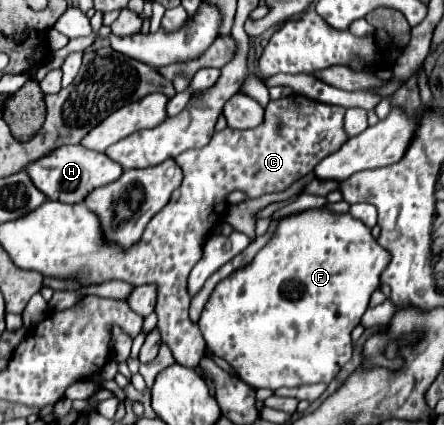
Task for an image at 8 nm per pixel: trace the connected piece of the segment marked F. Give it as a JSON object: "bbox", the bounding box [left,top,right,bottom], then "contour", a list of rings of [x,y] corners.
{"bbox":[199,210,389,390],"contour":[[[305,210],[299,212],[295,216],[283,218],[283,222],[279,222],[277,232],[273,234],[273,238],[257,252],[257,256],[253,258],[253,262],[249,262],[245,268],[235,270],[235,274],[227,276],[225,280],[221,280],[215,290],[211,292],[201,316],[199,316],[199,330],[207,342],[207,346],[221,356],[225,362],[229,362],[229,366],[237,372],[237,376],[247,382],[253,388],[269,388],[269,390],[277,390],[281,386],[287,388],[295,388],[295,386],[303,386],[303,384],[329,384],[337,372],[351,360],[351,352],[353,352],[353,340],[351,340],[351,330],[361,322],[361,316],[365,314],[367,306],[369,306],[369,298],[371,294],[381,286],[381,272],[385,270],[389,262],[389,254],[387,250],[383,250],[377,240],[373,238],[371,230],[355,220],[349,212],[347,214],[335,214],[329,210]]]}

